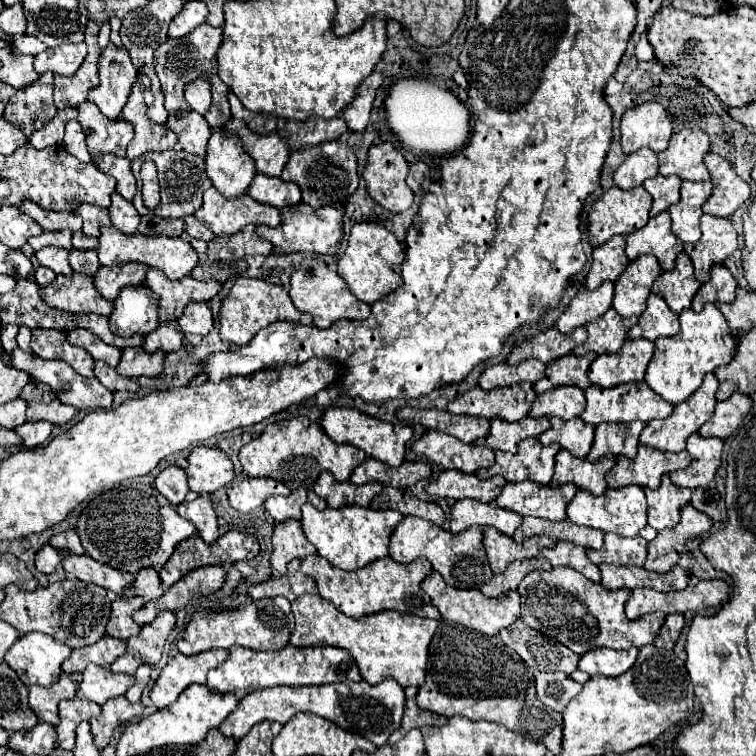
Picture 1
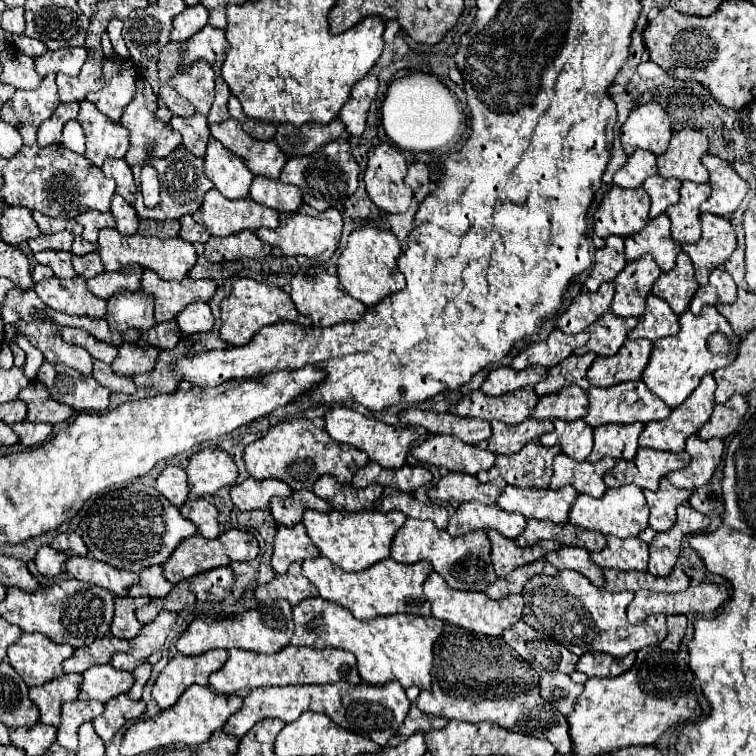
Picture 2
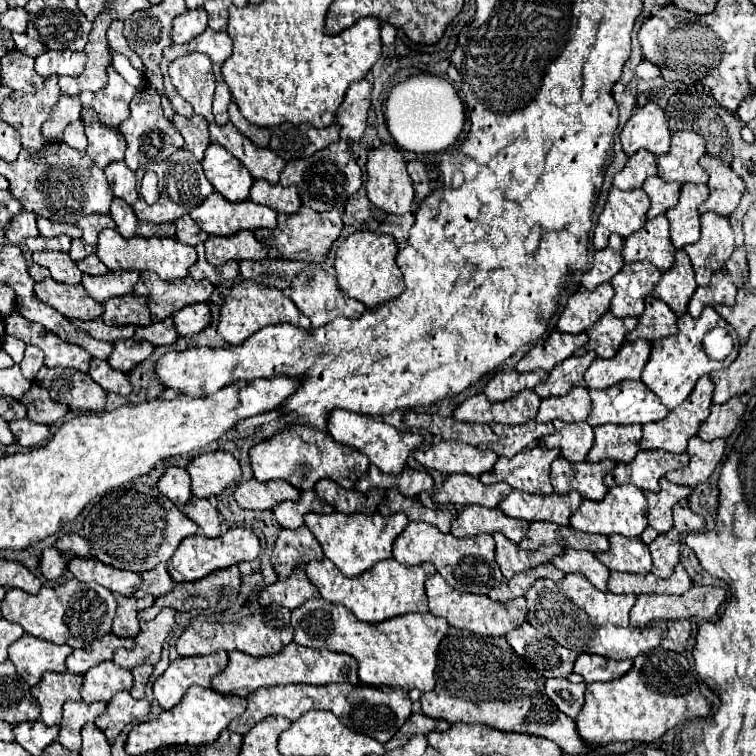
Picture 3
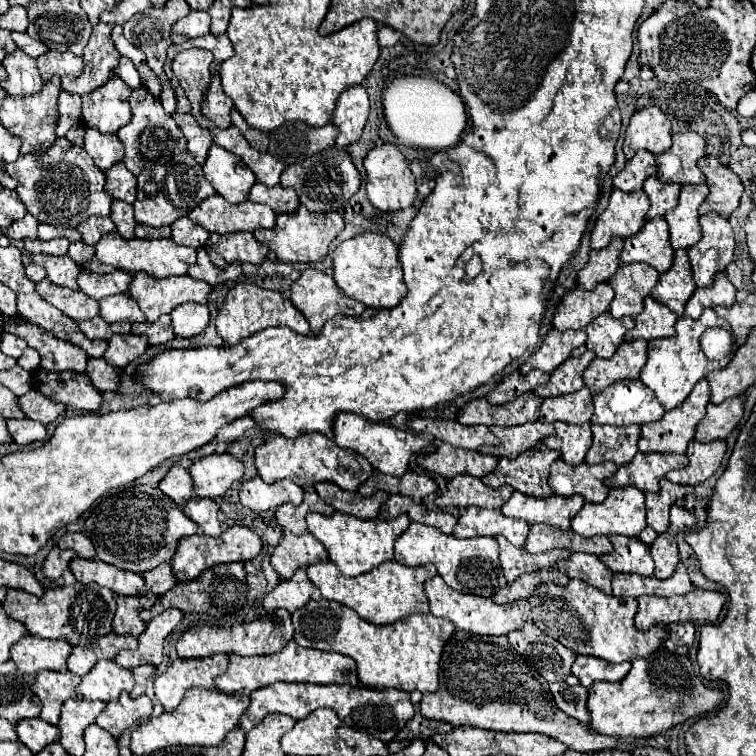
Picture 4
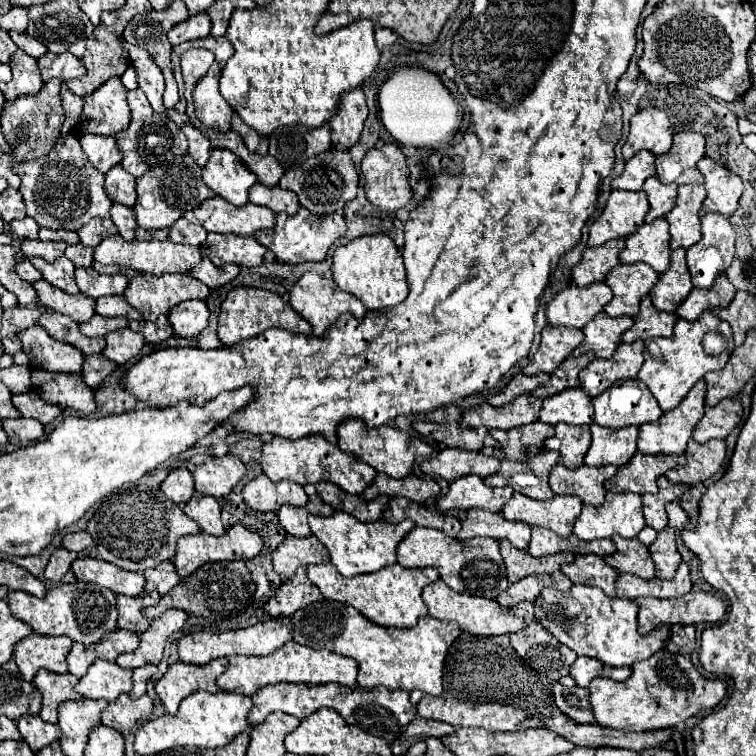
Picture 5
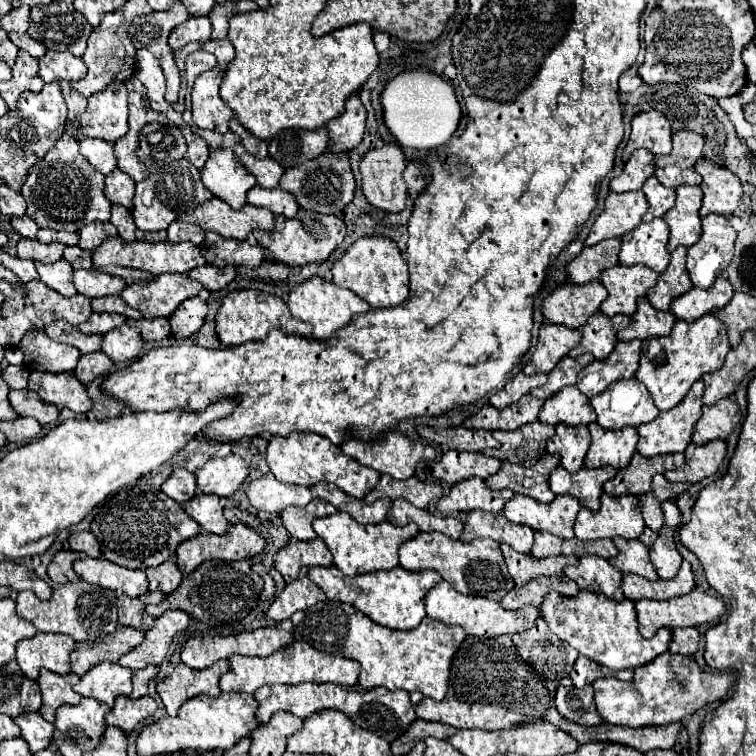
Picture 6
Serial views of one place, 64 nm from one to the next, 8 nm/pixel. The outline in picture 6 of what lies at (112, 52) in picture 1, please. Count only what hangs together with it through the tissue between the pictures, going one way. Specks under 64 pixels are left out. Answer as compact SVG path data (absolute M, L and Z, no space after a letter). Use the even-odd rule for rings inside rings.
M110 84L104 92L88 98L88 108L74 122L66 124L66 132L76 140L102 138L116 142L128 132L128 90L124 84Z

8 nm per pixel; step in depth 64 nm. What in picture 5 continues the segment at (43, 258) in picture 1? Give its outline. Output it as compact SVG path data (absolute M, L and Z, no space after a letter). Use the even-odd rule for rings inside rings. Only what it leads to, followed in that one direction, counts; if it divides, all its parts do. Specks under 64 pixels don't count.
M34 256L30 262L42 272L44 280L48 280L52 286L56 286L56 288L60 288L60 290L64 290L68 294L80 292L76 288L76 282L74 282L76 266L68 258L62 256L58 260L54 260L54 262L46 262L46 260L40 260L38 256Z

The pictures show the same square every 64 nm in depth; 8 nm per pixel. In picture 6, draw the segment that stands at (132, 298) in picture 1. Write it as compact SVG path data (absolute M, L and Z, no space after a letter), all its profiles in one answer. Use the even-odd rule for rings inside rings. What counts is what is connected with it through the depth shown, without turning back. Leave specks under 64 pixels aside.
M102 296L92 300L92 310L94 312L108 312L108 314L122 314L126 318L142 318L142 314L134 308L130 308L120 296Z

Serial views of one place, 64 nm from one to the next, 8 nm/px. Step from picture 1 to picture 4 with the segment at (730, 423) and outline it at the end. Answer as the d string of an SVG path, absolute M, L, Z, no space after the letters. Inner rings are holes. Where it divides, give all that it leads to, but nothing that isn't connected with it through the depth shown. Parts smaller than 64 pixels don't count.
M742 398L724 400L724 404L708 404L706 416L700 420L696 428L696 440L698 442L712 442L712 440L724 440L742 420L744 404Z

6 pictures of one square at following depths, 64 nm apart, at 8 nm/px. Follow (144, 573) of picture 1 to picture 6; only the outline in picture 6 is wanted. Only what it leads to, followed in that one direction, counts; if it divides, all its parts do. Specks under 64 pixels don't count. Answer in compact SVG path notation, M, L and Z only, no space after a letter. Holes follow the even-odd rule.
M166 560L164 564L156 566L156 568L146 568L146 576L150 582L150 590L160 590L164 594L174 592L180 582L182 582L182 574L178 572L178 566L172 560Z

